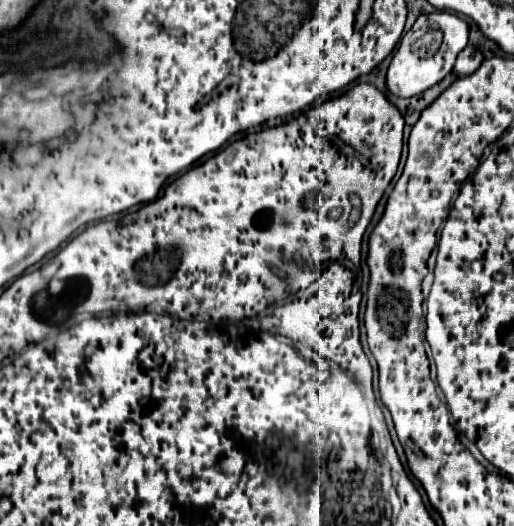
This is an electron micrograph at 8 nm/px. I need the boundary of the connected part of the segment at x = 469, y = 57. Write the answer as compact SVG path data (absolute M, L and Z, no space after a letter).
M467 45L467 47L461 51L461 55L457 57L455 67L453 67L453 73L455 73L457 77L467 77L467 75L471 75L471 73L477 71L477 67L481 65L481 61L483 61L483 55L481 55L475 47Z

